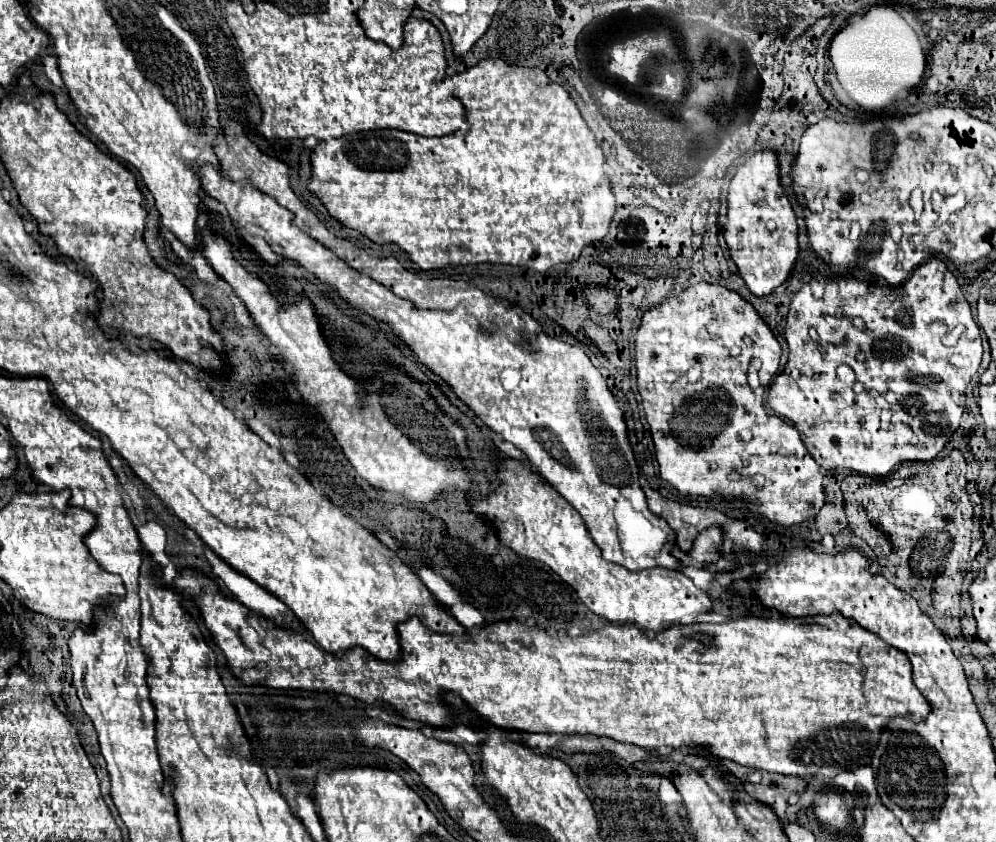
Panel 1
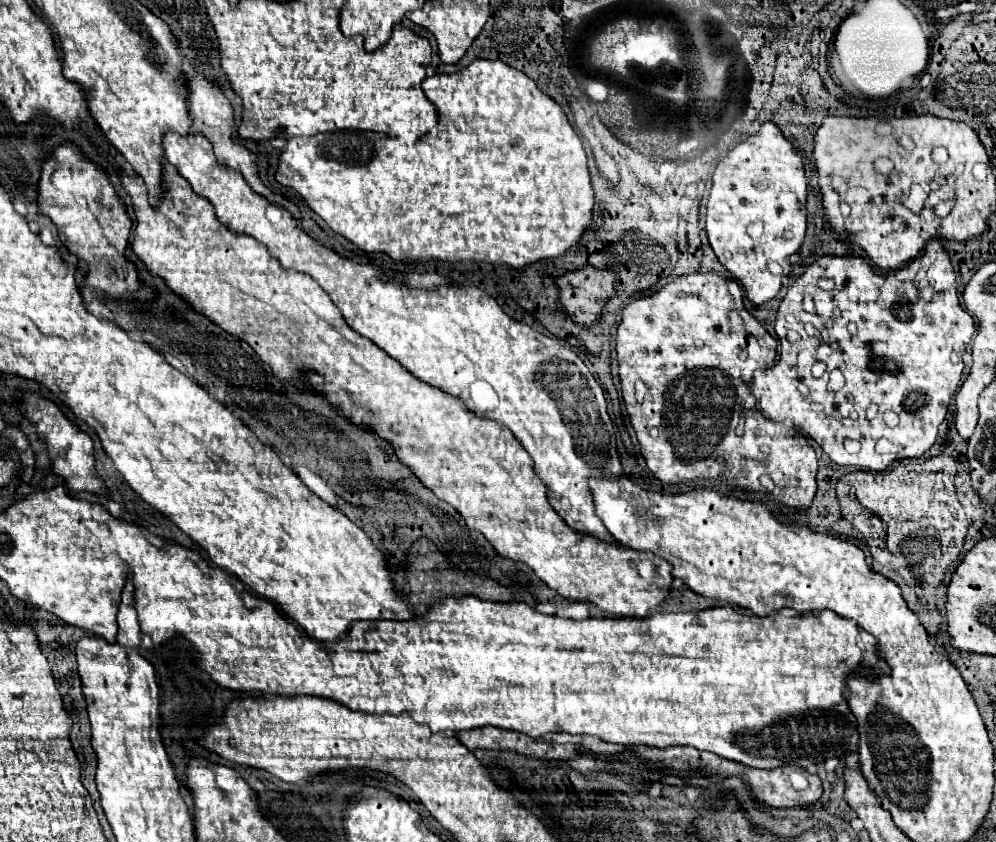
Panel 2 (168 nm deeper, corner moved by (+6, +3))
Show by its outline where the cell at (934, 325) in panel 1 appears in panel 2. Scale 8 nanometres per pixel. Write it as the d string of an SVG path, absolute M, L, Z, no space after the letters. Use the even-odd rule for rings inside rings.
M929 241L925 251L919 257L915 257L911 263L901 267L897 273L877 273L859 257L821 257L819 261L811 263L801 277L797 277L797 281L789 287L785 299L781 301L781 307L777 311L777 321L775 321L775 335L781 345L779 363L765 371L755 373L753 395L757 399L759 411L767 419L779 421L779 423L789 421L797 433L801 433L805 439L809 439L817 447L821 447L823 453L827 453L829 459L835 461L837 465L851 465L851 467L859 467L863 471L881 473L893 461L901 461L907 457L921 457L923 453L927 453L933 447L933 443L937 439L937 429L947 417L949 401L957 393L957 387L961 383L961 375L963 375L963 367L965 367L963 353L969 347L969 341L973 341L973 333L975 333L975 321L959 305L955 273L953 273L949 255L947 255L945 247L941 245L941 241ZM833 373L843 377L841 385L835 385Z

